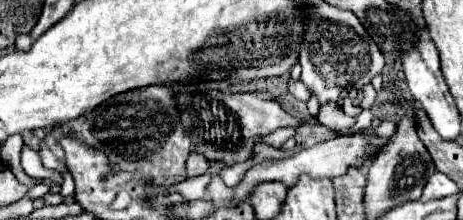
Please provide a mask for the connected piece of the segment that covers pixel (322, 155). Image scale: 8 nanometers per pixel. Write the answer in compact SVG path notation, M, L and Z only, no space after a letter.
M337 136L337 138L331 138L327 142L321 142L321 144L315 144L311 148L301 148L299 152L295 152L293 156L289 158L281 158L281 160L263 160L261 164L253 166L247 170L247 174L243 176L243 180L233 186L233 200L231 204L241 204L247 200L247 196L251 196L253 188L257 184L263 184L263 182L283 182L285 186L293 186L297 184L299 176L301 174L307 174L307 176L313 176L313 178L333 178L333 176L343 176L347 172L347 168L351 166L359 166L365 158L365 146L367 142L361 138L361 136Z

